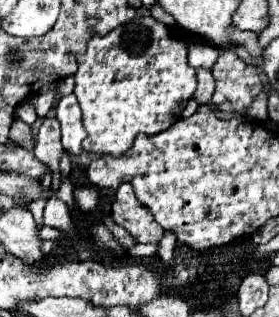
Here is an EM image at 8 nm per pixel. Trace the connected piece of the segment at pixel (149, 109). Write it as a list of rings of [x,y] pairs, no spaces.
[[[136,17],[106,34],[104,41],[110,43],[103,43],[103,37],[94,35],[87,43],[86,52],[76,55],[78,70],[74,75],[74,95],[78,97],[78,103],[82,107],[84,129],[88,133],[82,141],[82,149],[96,155],[120,155],[132,147],[138,133],[156,135],[166,131],[172,123],[180,119],[182,109],[196,91],[196,69],[188,65],[188,45],[172,37],[168,27],[154,17]]]

